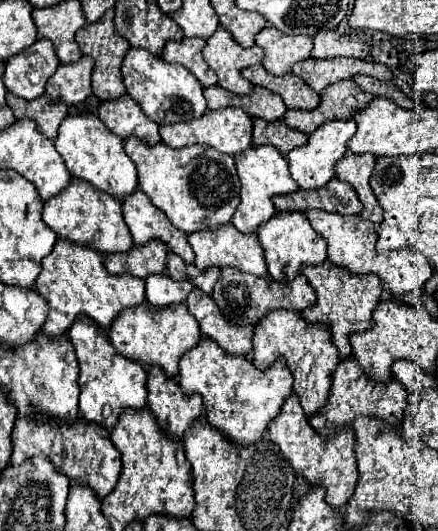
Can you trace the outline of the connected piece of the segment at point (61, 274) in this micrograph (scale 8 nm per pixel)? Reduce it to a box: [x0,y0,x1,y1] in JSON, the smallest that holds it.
[36,240,146,338]

